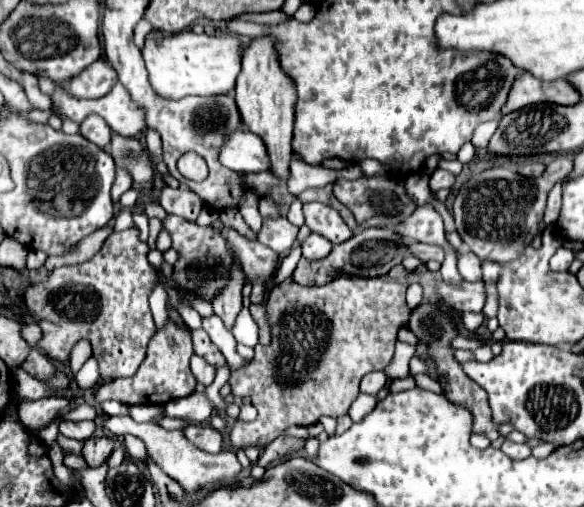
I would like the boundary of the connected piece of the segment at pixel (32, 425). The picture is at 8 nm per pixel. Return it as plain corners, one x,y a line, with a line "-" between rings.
40,399
40,401
26,401
18,405
18,413
22,423
32,431
46,429
60,409
68,405
66,399

